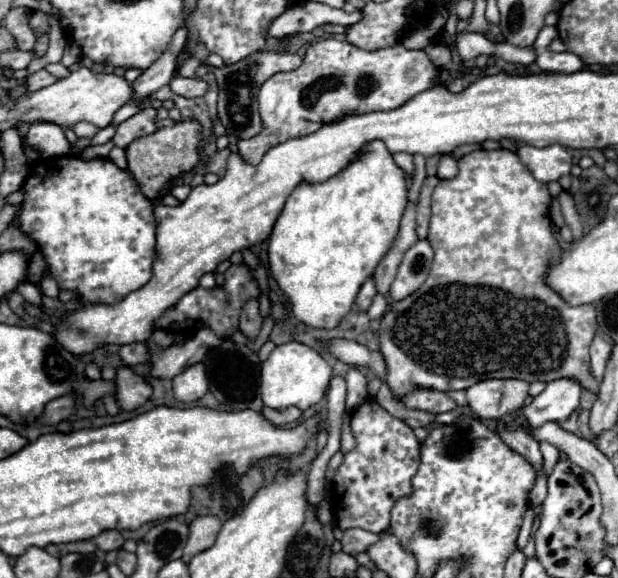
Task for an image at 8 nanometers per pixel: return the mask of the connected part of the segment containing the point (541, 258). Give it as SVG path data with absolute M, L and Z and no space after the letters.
M508 149L472 151L458 161L458 167L460 167L460 173L454 179L440 181L432 193L432 217L430 217L428 243L434 249L434 261L432 261L430 275L416 293L390 305L390 309L384 313L382 323L380 323L380 353L386 361L386 377L384 377L386 385L392 389L392 393L396 393L396 397L402 399L412 389L436 389L436 391L468 389L470 385L474 385L478 381L486 381L486 379L522 379L528 383L532 383L532 381L548 383L552 379L568 377L568 379L574 379L576 383L580 383L582 389L598 393L600 381L596 381L596 377L592 377L592 373L588 369L588 347L590 347L590 341L598 327L596 325L596 309L594 309L594 305L572 307L566 301L562 301L560 295L544 283L544 275L548 271L552 257L556 257L560 253L560 245L554 239L552 227L550 227L552 221L548 215L548 205L550 205L552 195L548 193L548 187L544 183L536 181L532 177L532 173L528 171L528 167L518 159L518 155Z

